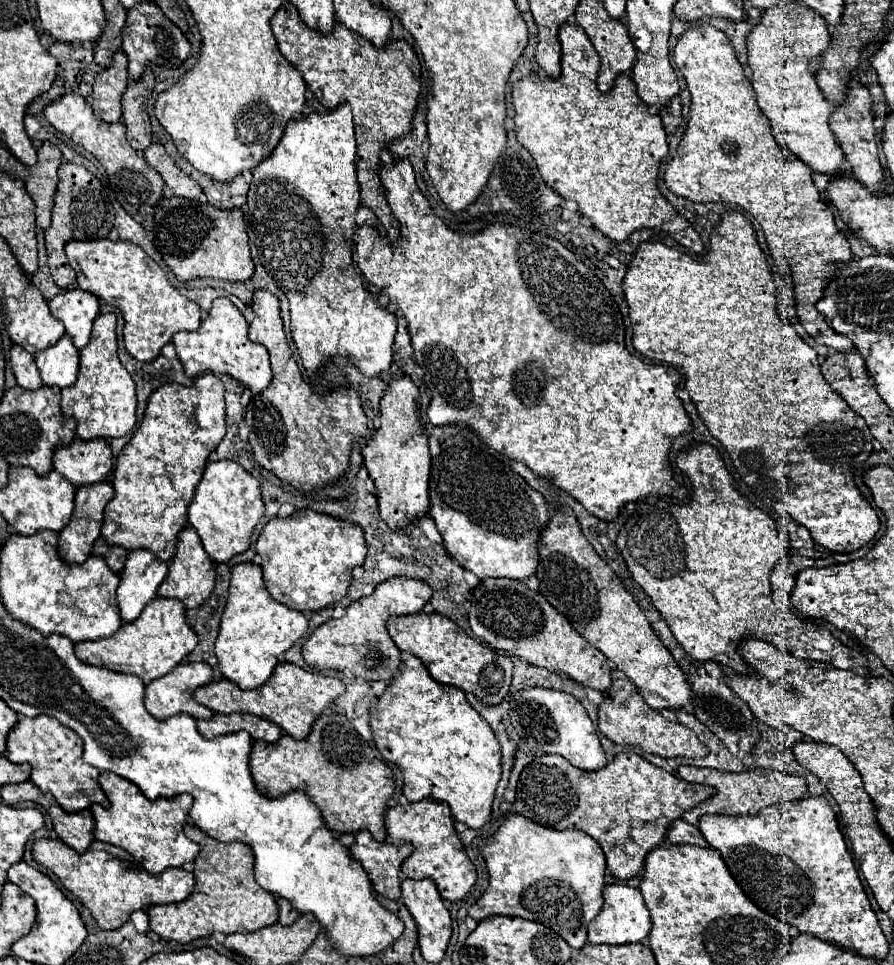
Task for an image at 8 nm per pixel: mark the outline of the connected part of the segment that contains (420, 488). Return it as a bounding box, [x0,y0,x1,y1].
[362,376,432,532]

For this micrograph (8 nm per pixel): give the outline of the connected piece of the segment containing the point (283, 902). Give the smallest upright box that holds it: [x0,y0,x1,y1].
[278,898,300,926]

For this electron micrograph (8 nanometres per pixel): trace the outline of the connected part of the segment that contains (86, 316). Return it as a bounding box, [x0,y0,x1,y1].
[48,288,100,350]

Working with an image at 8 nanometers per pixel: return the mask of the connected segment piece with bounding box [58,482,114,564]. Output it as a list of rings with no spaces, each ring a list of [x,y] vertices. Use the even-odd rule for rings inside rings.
[[[108,482],[76,492],[72,518],[58,534],[58,552],[66,564],[82,564],[88,558],[94,540],[100,536],[104,508],[112,496],[114,490]]]

